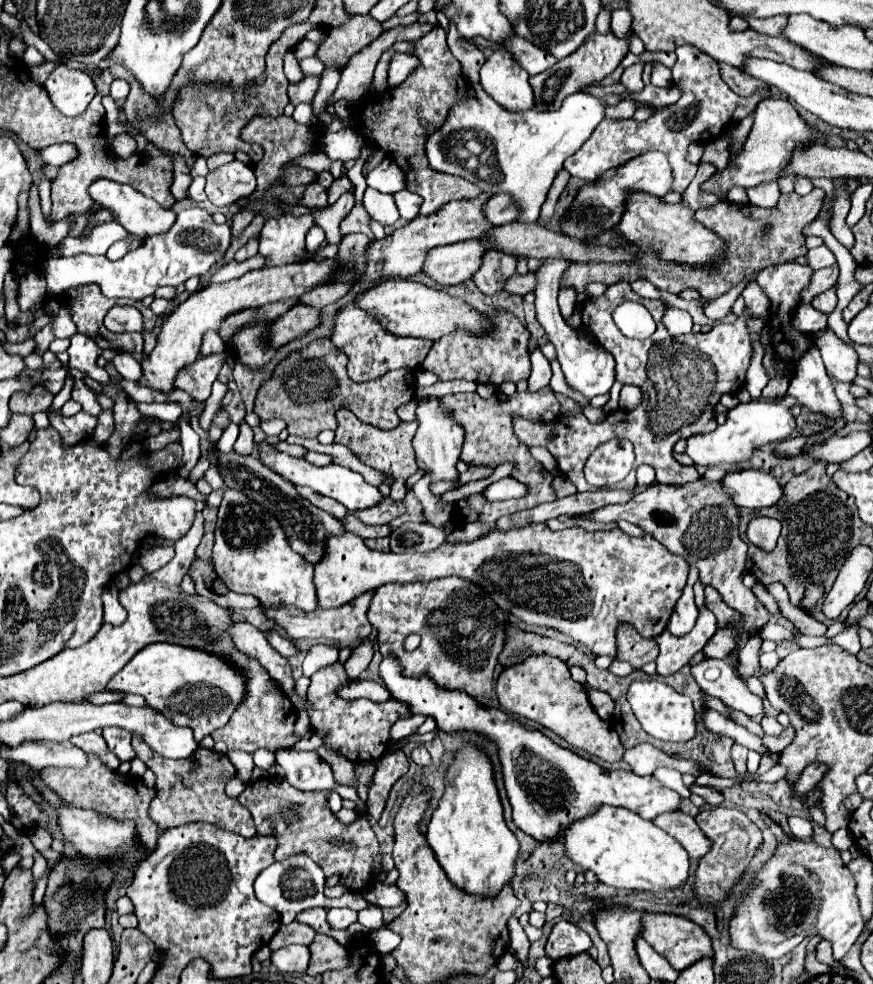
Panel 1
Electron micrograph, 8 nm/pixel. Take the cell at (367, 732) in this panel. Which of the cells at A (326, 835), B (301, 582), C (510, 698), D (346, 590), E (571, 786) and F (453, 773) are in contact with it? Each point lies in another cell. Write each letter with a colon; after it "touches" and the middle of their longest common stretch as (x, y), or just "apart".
A: apart
B: apart
C: apart
D: apart
E: touches (403, 703)
F: apart

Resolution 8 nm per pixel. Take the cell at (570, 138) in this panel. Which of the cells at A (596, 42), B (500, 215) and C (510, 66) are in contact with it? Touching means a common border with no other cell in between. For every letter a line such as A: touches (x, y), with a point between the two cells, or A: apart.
A: touches (560, 105)
B: touches (511, 201)
C: touches (500, 103)

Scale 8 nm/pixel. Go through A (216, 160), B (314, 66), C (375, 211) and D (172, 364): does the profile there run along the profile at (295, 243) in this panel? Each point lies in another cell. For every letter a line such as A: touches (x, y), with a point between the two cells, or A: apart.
A: apart
B: apart
C: apart
D: touches (285, 263)

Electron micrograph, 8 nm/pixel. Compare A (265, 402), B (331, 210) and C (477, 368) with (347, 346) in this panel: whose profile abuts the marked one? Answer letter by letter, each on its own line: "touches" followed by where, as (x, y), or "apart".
A: touches (370, 379)
B: apart
C: touches (427, 354)

